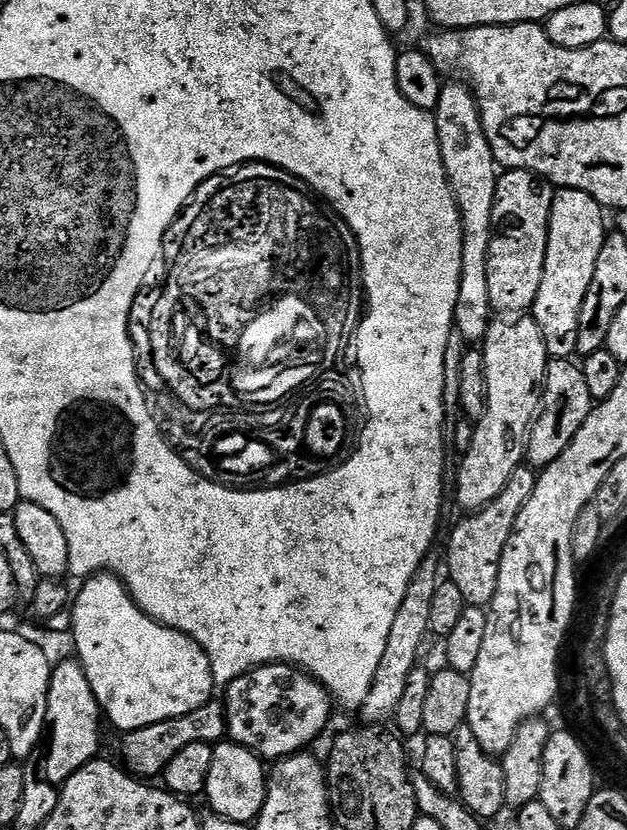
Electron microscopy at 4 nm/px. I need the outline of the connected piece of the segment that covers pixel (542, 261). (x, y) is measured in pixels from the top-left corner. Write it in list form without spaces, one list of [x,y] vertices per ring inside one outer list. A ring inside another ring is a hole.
[[[525,168],[499,173],[492,211],[492,241],[488,247],[490,306],[496,314],[528,314],[538,298],[546,266],[553,185]]]

